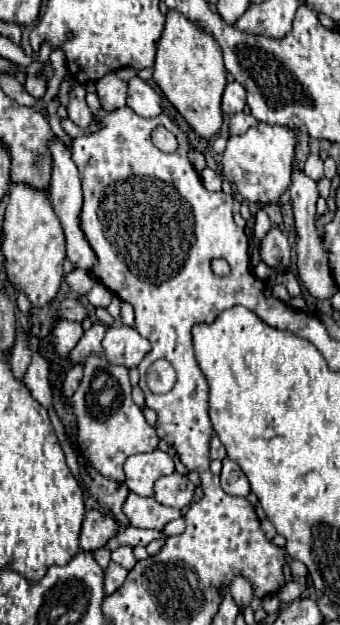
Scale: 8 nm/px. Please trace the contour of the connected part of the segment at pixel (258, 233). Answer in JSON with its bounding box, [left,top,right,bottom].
[253,208,269,246]

